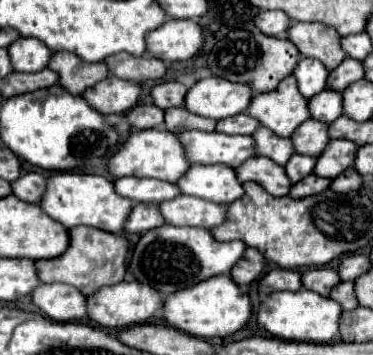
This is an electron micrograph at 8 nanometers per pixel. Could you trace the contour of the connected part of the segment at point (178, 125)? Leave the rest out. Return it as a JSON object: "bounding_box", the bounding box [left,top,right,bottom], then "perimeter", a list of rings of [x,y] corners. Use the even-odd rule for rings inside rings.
{"bounding_box":[165,108,217,134],"perimeter":[[[169,108],[169,110],[165,110],[165,128],[169,132],[175,132],[175,134],[181,134],[185,130],[213,132],[215,126],[217,126],[217,120],[197,116],[193,112],[189,112],[187,108]]]}

